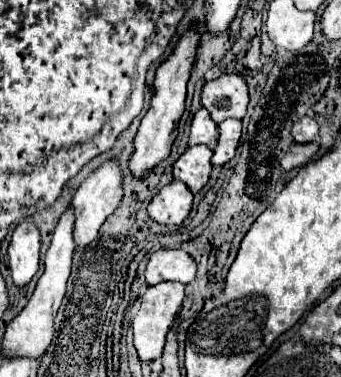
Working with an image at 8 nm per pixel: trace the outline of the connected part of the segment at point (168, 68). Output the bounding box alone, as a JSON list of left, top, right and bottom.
[129,27,201,177]

